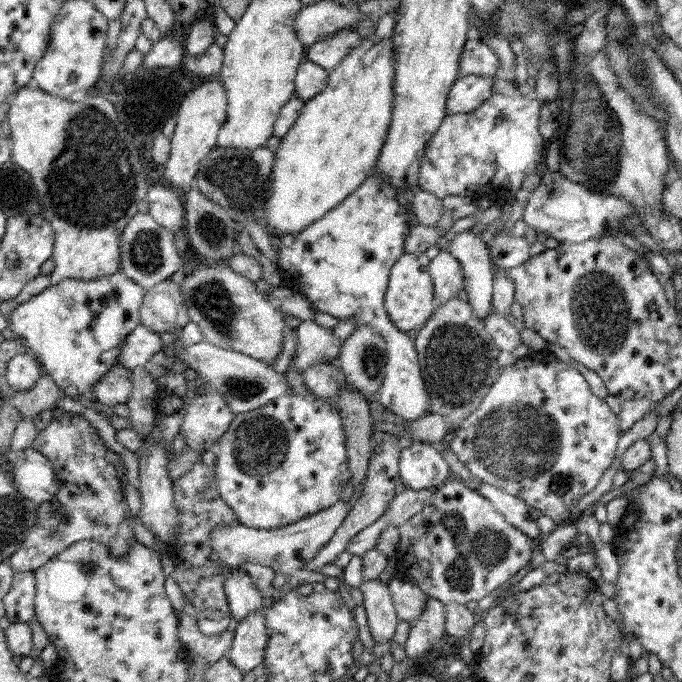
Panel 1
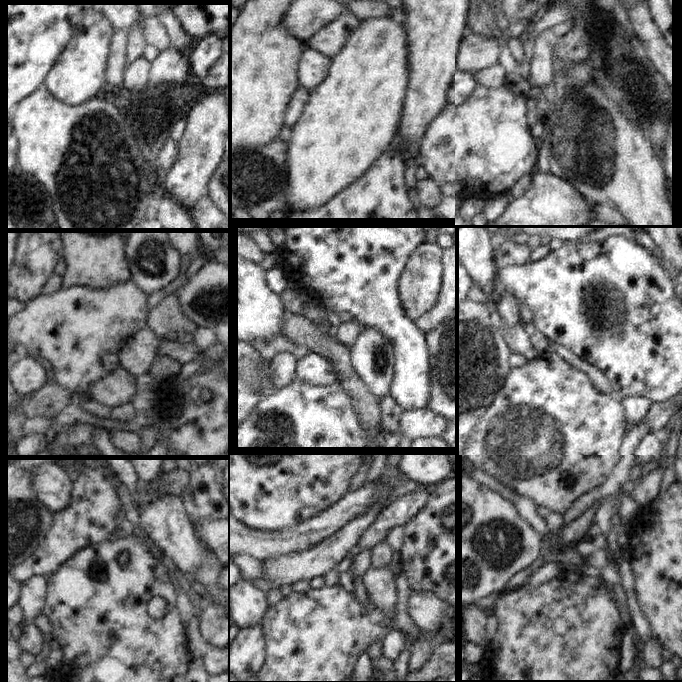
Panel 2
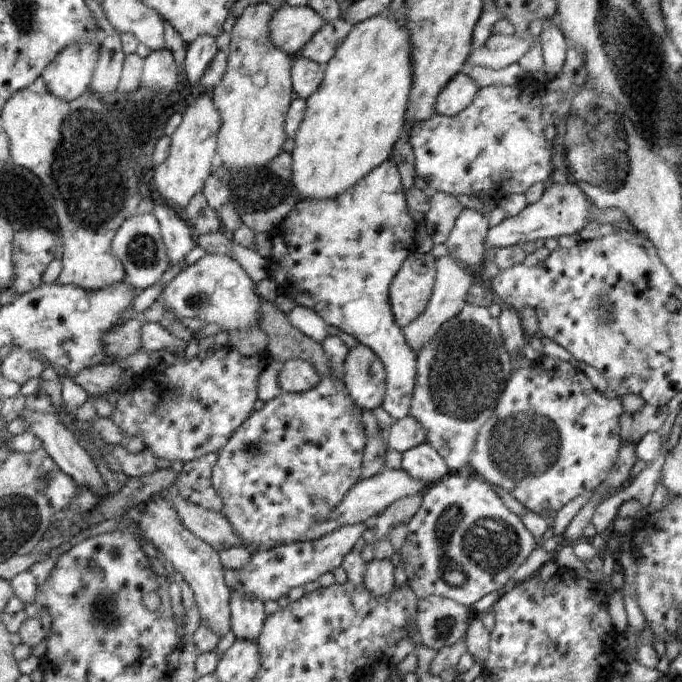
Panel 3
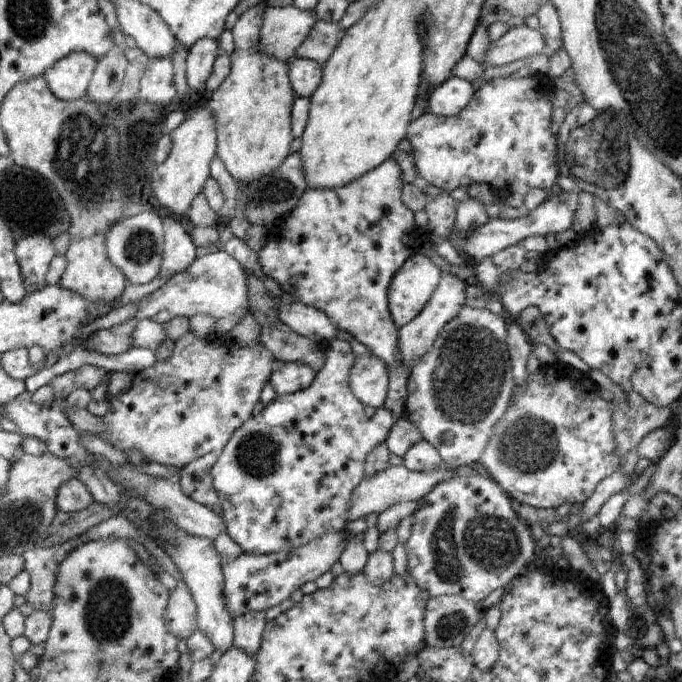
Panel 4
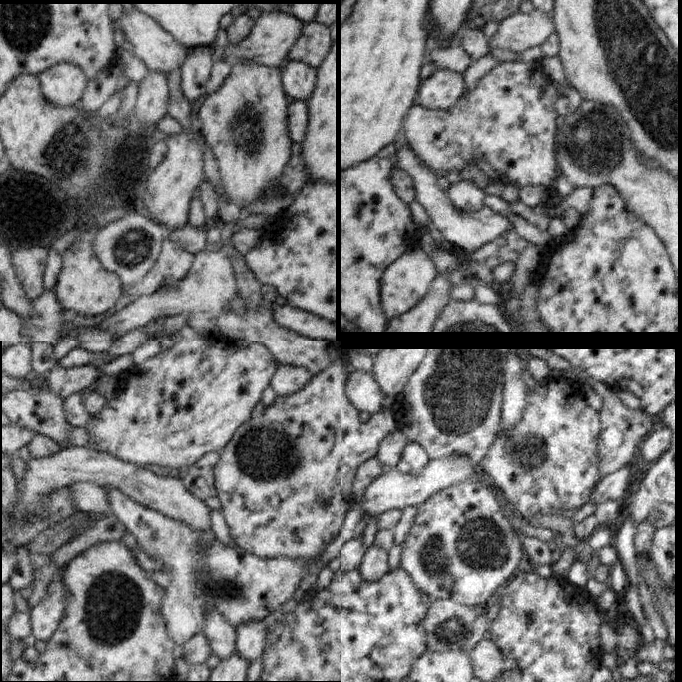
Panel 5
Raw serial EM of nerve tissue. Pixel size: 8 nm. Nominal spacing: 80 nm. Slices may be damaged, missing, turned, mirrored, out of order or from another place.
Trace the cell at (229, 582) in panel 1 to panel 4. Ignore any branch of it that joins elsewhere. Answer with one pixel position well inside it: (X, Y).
(249, 627)

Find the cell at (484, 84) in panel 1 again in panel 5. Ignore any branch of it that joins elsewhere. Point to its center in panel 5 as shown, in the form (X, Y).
(444, 88)

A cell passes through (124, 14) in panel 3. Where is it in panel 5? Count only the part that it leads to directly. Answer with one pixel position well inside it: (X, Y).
(160, 51)

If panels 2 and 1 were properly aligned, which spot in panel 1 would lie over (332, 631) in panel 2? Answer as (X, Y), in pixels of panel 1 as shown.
(330, 633)

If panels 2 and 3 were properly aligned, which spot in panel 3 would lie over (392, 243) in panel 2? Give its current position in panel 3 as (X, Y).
(382, 251)

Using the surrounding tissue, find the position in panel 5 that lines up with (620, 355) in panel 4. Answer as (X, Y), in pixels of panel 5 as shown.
(612, 362)

